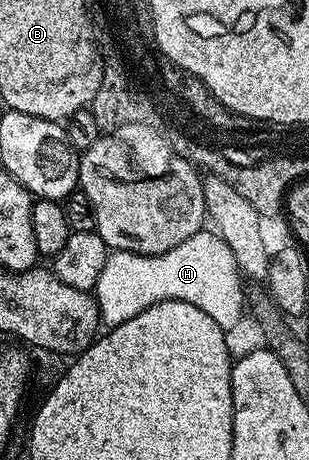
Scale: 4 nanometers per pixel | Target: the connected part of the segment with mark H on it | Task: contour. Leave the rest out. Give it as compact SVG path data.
M202 229L198 233L194 233L194 237L186 237L186 241L157 255L112 251L102 269L102 277L98 277L98 285L94 292L103 326L108 329L117 327L130 321L130 317L138 317L138 313L142 313L142 309L150 309L150 305L158 305L162 301L171 299L198 305L198 309L202 309L202 313L214 317L214 321L218 321L218 325L222 328L230 327L244 317L246 315L244 287L240 284L242 274L236 266L234 254L218 234L209 231Z

